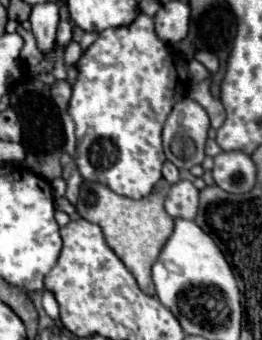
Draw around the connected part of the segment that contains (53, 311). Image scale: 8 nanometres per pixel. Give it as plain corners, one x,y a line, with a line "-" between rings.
44,291
42,306
47,315
53,320
59,317
59,305
50,291

